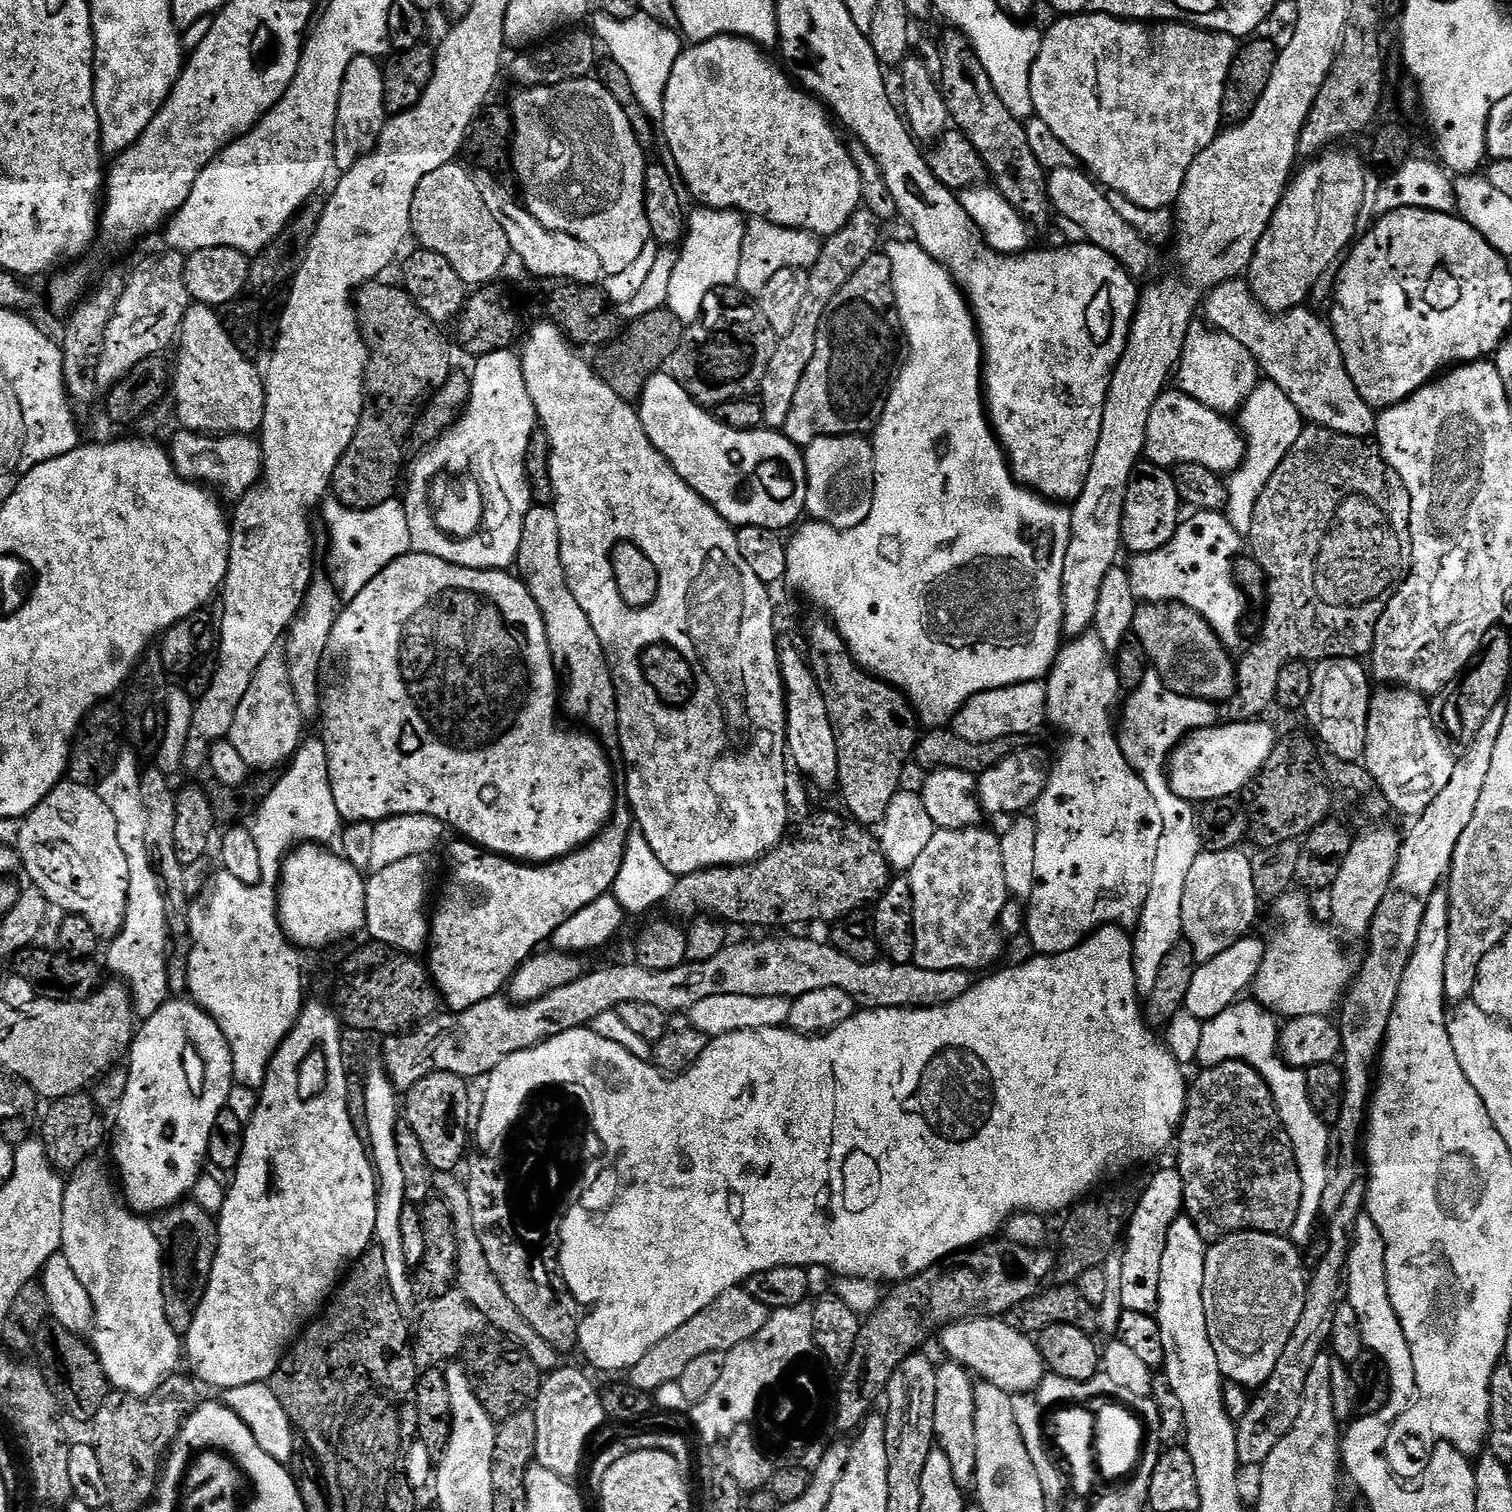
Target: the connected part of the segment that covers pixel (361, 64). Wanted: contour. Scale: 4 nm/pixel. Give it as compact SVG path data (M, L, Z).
M370 56L354 58L354 62L346 66L346 78L342 78L342 90L338 98L335 167L347 170L354 167L369 152L375 152L385 123L384 69L381 61Z

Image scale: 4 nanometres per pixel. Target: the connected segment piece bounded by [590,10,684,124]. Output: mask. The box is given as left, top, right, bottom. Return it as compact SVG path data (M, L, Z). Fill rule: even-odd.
M600 10L591 17L591 29L599 43L608 50L611 61L616 62L628 75L634 93L646 114L655 124L663 123L665 114L665 90L669 84L674 64L684 49L681 35L673 28L662 26L645 12L634 18L616 20ZM595 16L595 17L594 17ZM682 41L682 42L681 42Z

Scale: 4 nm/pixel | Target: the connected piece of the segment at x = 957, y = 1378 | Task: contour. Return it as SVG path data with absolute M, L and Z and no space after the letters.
M955 1362L941 1363L936 1370L938 1394L934 1398L934 1430L936 1444L943 1449L950 1458L950 1466L954 1469L955 1481L961 1487L967 1487L975 1477L978 1462L978 1442L976 1441L976 1427L974 1426L974 1394L976 1384L973 1373Z

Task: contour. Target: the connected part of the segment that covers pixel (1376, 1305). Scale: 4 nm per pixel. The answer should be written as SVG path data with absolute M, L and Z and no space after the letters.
M1371 1222L1357 1223L1354 1229L1352 1250L1348 1254L1346 1273L1346 1303L1354 1306L1358 1314L1358 1324L1362 1326L1362 1338L1367 1351L1380 1356L1388 1368L1393 1393L1412 1392L1416 1387L1414 1378L1414 1358L1406 1342L1406 1334L1398 1322L1398 1314L1390 1302L1388 1275L1384 1265L1384 1239Z

